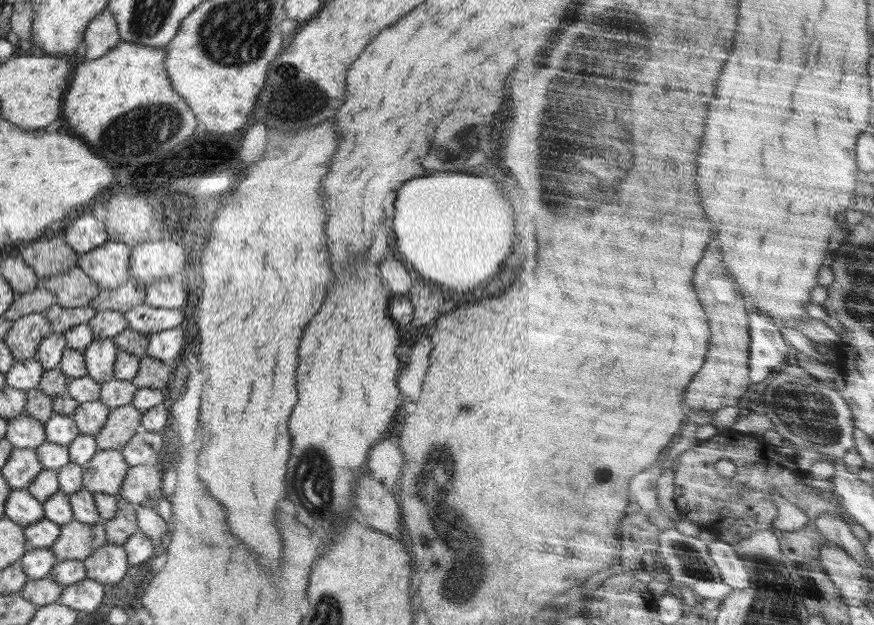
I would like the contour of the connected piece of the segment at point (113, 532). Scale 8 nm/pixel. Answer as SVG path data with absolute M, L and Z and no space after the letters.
M118 496L116 515L112 520L102 520L107 543L124 545L130 536L139 532L137 513L132 503Z

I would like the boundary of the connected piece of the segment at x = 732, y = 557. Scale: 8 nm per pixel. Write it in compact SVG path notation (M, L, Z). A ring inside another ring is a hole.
M716 540L710 544L712 554L716 564L720 566L722 578L732 584L734 588L748 588L752 584L751 572L746 568L744 559L741 554L738 554L734 545L725 542L724 540Z

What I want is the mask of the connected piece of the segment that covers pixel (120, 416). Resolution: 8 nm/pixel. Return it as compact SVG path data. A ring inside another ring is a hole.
M127 404L109 409L104 426L95 436L98 450L121 451L126 443L141 430L143 411Z

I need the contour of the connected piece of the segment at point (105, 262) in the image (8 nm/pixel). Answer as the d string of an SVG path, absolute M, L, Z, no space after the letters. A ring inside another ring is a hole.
M106 241L104 244L90 250L90 252L78 254L77 265L92 279L97 282L100 289L114 289L124 284L131 276L129 270L131 246L123 242Z

